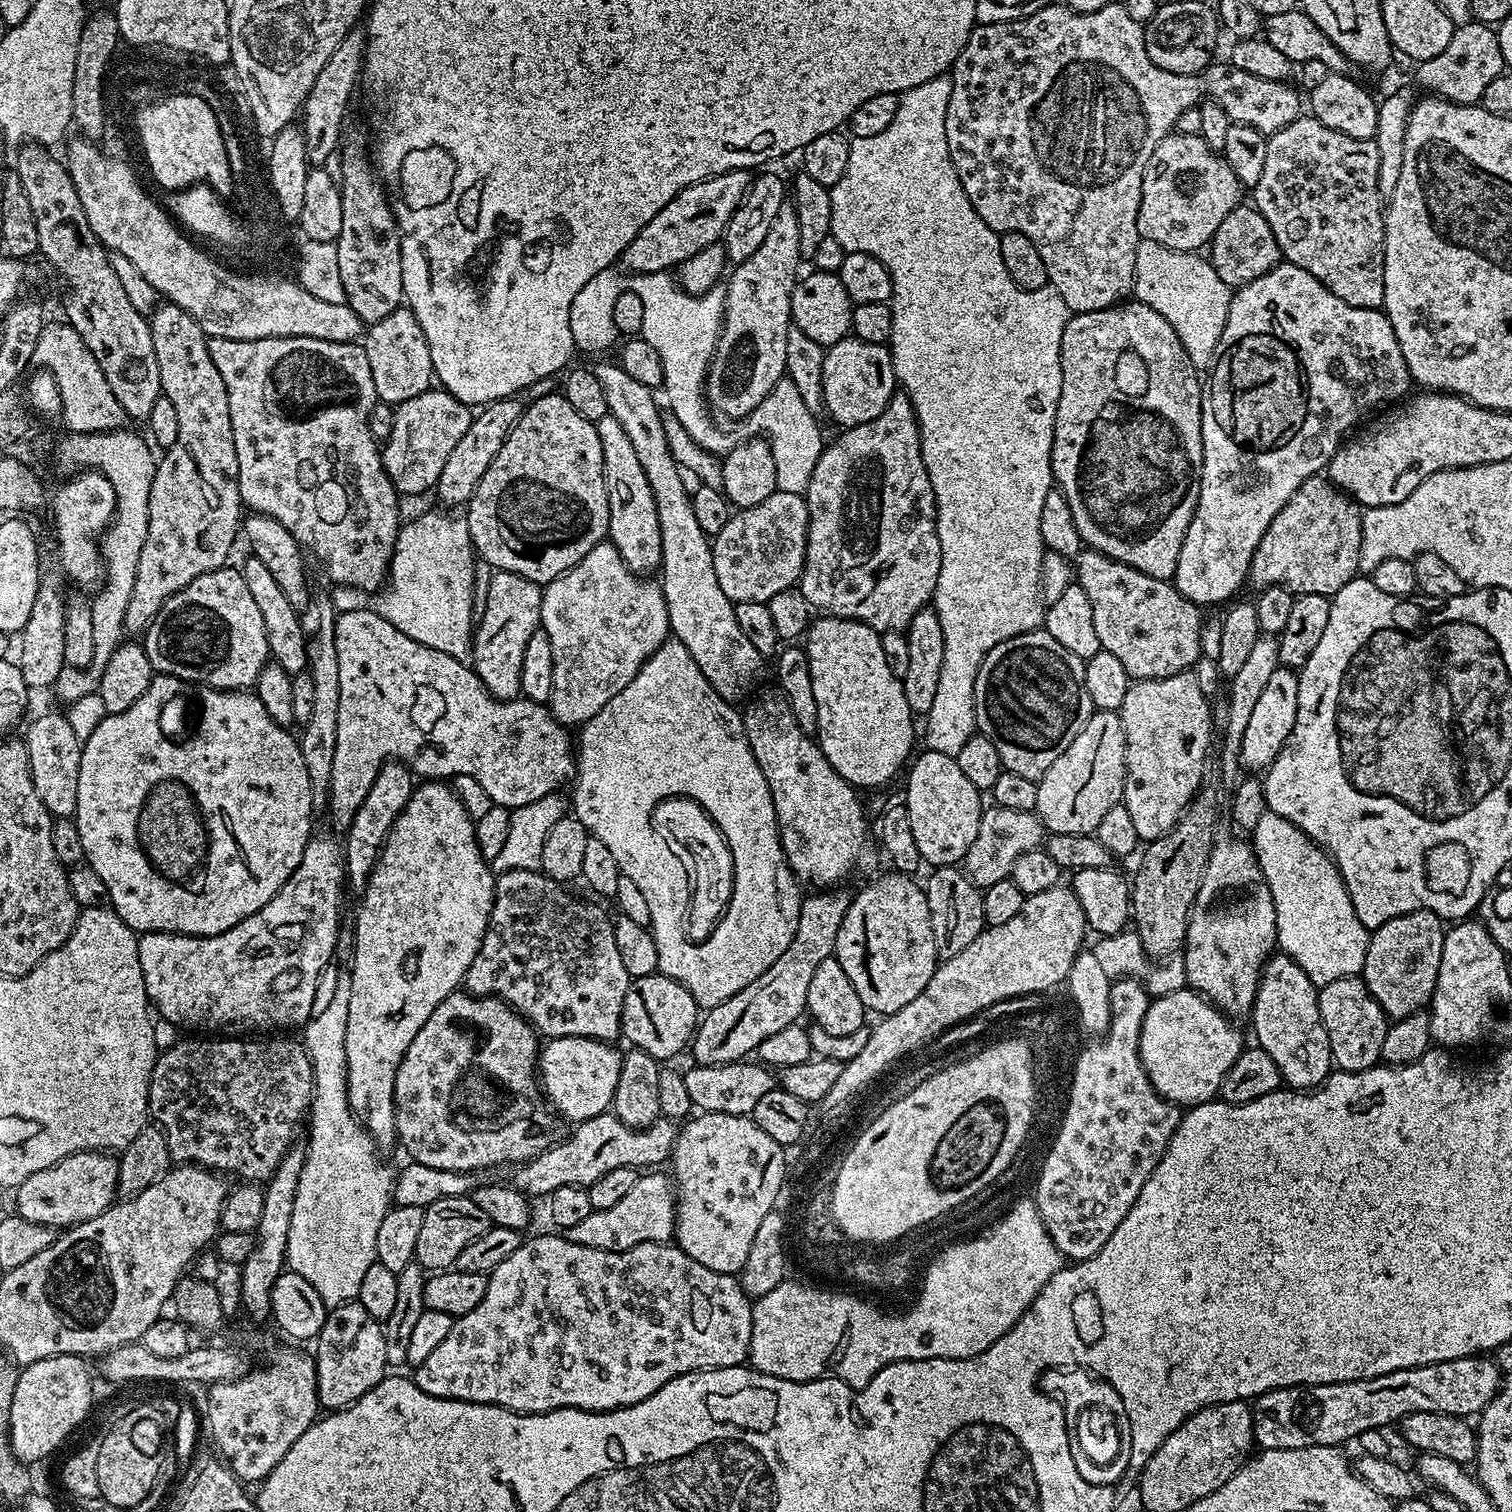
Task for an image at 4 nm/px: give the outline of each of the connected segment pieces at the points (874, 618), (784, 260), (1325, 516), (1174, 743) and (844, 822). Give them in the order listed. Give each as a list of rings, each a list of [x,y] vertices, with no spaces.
[[[903,394],[893,396],[892,400],[886,406],[886,410],[882,410],[882,414],[878,418],[874,418],[870,422],[866,422],[862,426],[854,426],[853,428],[843,429],[839,433],[841,436],[836,441],[829,443],[825,447],[824,453],[818,458],[818,464],[814,466],[814,474],[810,474],[810,482],[808,483],[808,491],[806,499],[808,502],[808,541],[806,542],[806,558],[804,559],[804,569],[800,575],[800,583],[798,585],[798,592],[805,596],[805,601],[813,609],[821,608],[821,613],[829,616],[841,616],[847,620],[861,620],[866,626],[870,626],[875,632],[901,632],[905,631],[911,619],[914,618],[920,610],[922,610],[931,601],[933,592],[936,591],[936,583],[938,582],[938,574],[942,566],[942,546],[938,542],[938,530],[936,529],[936,499],[934,498],[934,490],[930,486],[930,478],[926,474],[926,464],[922,462],[922,450],[920,449],[920,427],[916,421],[916,411],[910,402],[910,398]]]
[[[786,200],[781,207],[765,241],[742,262],[733,267],[734,271],[726,280],[724,294],[724,322],[720,336],[716,340],[712,361],[705,377],[705,399],[707,405],[726,418],[745,419],[752,413],[774,386],[786,374],[786,345],[792,327],[792,294],[796,289],[798,266],[802,263],[800,254],[798,216],[791,201]]]
[[[1317,474],[1307,476],[1298,486],[1298,490],[1274,514],[1274,522],[1266,526],[1266,534],[1262,534],[1262,542],[1252,555],[1250,569],[1251,583],[1257,584],[1257,589],[1287,588],[1293,594],[1305,596],[1306,594],[1322,594],[1333,597],[1346,582],[1357,579],[1360,567],[1360,547],[1362,546],[1362,508],[1347,492],[1341,492],[1327,475]]]
[[[1195,671],[1179,672],[1170,678],[1138,680],[1129,683],[1126,699],[1118,713],[1126,738],[1126,766],[1124,767],[1124,799],[1126,810],[1134,821],[1141,841],[1149,842],[1166,835],[1179,822],[1180,816],[1205,783],[1204,767],[1208,764],[1208,747],[1212,744],[1214,712],[1200,689]]]
[[[778,688],[762,692],[760,690],[747,704],[741,713],[744,733],[754,754],[754,762],[758,762],[758,770],[762,770],[766,786],[770,786],[770,798],[774,798],[774,814],[780,831],[780,845],[792,868],[792,875],[801,885],[809,884],[809,889],[812,890],[827,890],[839,885],[851,874],[852,867],[863,858],[864,851],[868,848],[868,820],[856,797],[859,796],[857,789],[837,774],[834,766],[830,766],[830,762],[822,754],[819,743],[804,732],[802,726],[798,726],[784,692]]]

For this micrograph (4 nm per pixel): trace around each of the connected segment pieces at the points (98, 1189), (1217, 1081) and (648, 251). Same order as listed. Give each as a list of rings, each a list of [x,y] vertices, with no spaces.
[[[104,1150],[70,1154],[54,1166],[46,1166],[46,1170],[38,1170],[38,1174],[30,1174],[30,1178],[26,1178],[26,1182],[22,1182],[19,1188],[15,1189],[15,1211],[23,1220],[44,1224],[55,1230],[67,1230],[73,1224],[86,1222],[90,1218],[102,1214],[117,1199],[116,1187],[118,1186],[119,1165],[119,1159]]]
[[[1183,990],[1155,997],[1140,1030],[1140,1061],[1159,1096],[1177,1106],[1217,1099],[1222,1082],[1246,1047],[1233,1021],[1199,992]]]
[[[734,168],[731,172],[711,176],[709,180],[682,189],[673,200],[666,202],[666,206],[662,206],[662,210],[658,210],[658,214],[654,214],[654,218],[650,218],[650,222],[646,222],[646,226],[642,226],[634,242],[626,246],[623,267],[629,273],[668,272],[717,243],[723,237],[734,210],[738,210],[748,193],[753,179],[751,171]]]

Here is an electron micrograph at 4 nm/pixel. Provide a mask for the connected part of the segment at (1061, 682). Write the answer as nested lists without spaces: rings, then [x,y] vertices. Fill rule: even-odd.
[[[1062,642],[1052,643],[1052,652],[1040,648],[1038,654],[1024,648],[1016,650],[1014,646],[997,646],[978,670],[978,678],[974,682],[974,702],[979,735],[994,742],[998,758],[1004,764],[1004,771],[1022,774],[1022,778],[1037,782],[1042,774],[1046,774],[1046,770],[1050,770],[1054,758],[1058,758],[1058,754],[1062,754],[1062,750],[1066,750],[1066,746],[1078,738],[1082,726],[1086,726],[1094,711],[1090,694],[1086,694],[1084,661],[1078,659],[1069,648],[1062,646]],[[1000,654],[1006,666],[1000,666],[1002,670],[994,670],[990,674],[994,680],[992,688],[988,686],[986,676],[990,668],[1000,664]],[[1002,674],[1008,676],[1004,680],[1010,680],[1014,686],[1012,690],[1000,690]]]

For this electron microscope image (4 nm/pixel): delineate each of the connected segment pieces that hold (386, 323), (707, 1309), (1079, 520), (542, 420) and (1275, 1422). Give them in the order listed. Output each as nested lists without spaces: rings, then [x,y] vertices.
[[[395,308],[390,316],[377,324],[369,324],[362,340],[366,358],[370,358],[370,378],[374,378],[376,399],[381,405],[395,406],[418,394],[429,391],[434,384],[434,373],[430,362],[430,346],[422,326],[418,326],[411,308]]]
[[[556,1234],[560,1236],[536,1236],[533,1240],[525,1239],[518,1246],[518,1250],[514,1250],[514,1254],[510,1254],[510,1258],[506,1258],[506,1262],[502,1262],[488,1276],[488,1285],[486,1286],[486,1294],[482,1294],[482,1302],[478,1302],[478,1306],[474,1306],[474,1310],[470,1310],[470,1314],[465,1316],[457,1316],[452,1321],[452,1329],[450,1334],[446,1334],[446,1339],[435,1348],[430,1354],[430,1358],[426,1358],[426,1362],[415,1365],[414,1379],[416,1385],[426,1394],[431,1396],[441,1396],[447,1400],[465,1400],[466,1402],[474,1402],[475,1404],[496,1404],[499,1408],[508,1408],[511,1412],[552,1412],[556,1408],[580,1408],[583,1412],[612,1412],[616,1408],[628,1408],[631,1404],[642,1402],[646,1398],[650,1398],[650,1394],[654,1394],[662,1386],[666,1386],[666,1382],[670,1382],[674,1378],[678,1378],[682,1374],[690,1374],[691,1372],[705,1372],[708,1368],[738,1368],[748,1360],[748,1351],[750,1350],[750,1334],[752,1333],[752,1306],[753,1301],[744,1292],[739,1279],[735,1275],[727,1272],[715,1272],[706,1266],[702,1266],[702,1262],[694,1262],[694,1258],[690,1258],[678,1246],[665,1242],[662,1244],[639,1244],[625,1252],[607,1252],[606,1250],[598,1250],[590,1246],[578,1246],[574,1242],[570,1242],[567,1235]]]
[[[1120,302],[1110,308],[1102,310],[1094,310],[1093,312],[1078,312],[1069,315],[1066,322],[1066,330],[1062,330],[1062,346],[1060,347],[1060,365],[1062,366],[1062,394],[1058,398],[1058,410],[1056,411],[1056,421],[1054,422],[1054,442],[1052,443],[1052,479],[1055,487],[1066,498],[1066,502],[1070,502],[1070,514],[1074,514],[1074,526],[1078,526],[1078,534],[1081,541],[1091,551],[1101,552],[1110,558],[1114,558],[1118,562],[1122,562],[1131,568],[1137,568],[1141,572],[1148,564],[1154,564],[1154,524],[1164,518],[1164,514],[1178,504],[1196,504],[1200,497],[1200,483],[1202,482],[1202,466],[1204,459],[1202,458],[1202,429],[1206,419],[1206,411],[1204,409],[1204,398],[1202,395],[1202,380],[1200,382],[1198,369],[1192,365],[1192,360],[1188,357],[1188,352],[1182,346],[1182,342],[1178,338],[1178,334],[1174,330],[1174,326],[1170,326],[1170,322],[1166,322],[1166,318],[1162,318],[1162,314],[1158,314],[1158,310],[1154,310],[1150,306],[1139,302]]]
[[[562,394],[533,399],[510,430],[494,462],[490,462],[490,470],[482,474],[466,511],[472,547],[477,557],[491,564],[493,569],[516,572],[539,586],[569,572],[608,534],[602,442],[595,423],[582,418]]]
[[[1477,1354],[1417,1368],[1394,1370],[1390,1374],[1382,1374],[1369,1380],[1351,1380],[1341,1384],[1297,1384],[1294,1388],[1275,1388],[1251,1401],[1252,1439],[1261,1449],[1286,1450],[1310,1446],[1335,1448],[1344,1446],[1347,1440],[1352,1440],[1363,1432],[1372,1432],[1375,1428],[1386,1427],[1387,1424],[1395,1425],[1405,1416],[1418,1411],[1445,1412],[1446,1415],[1472,1418],[1483,1412],[1495,1398],[1501,1379],[1502,1371],[1495,1359]]]

